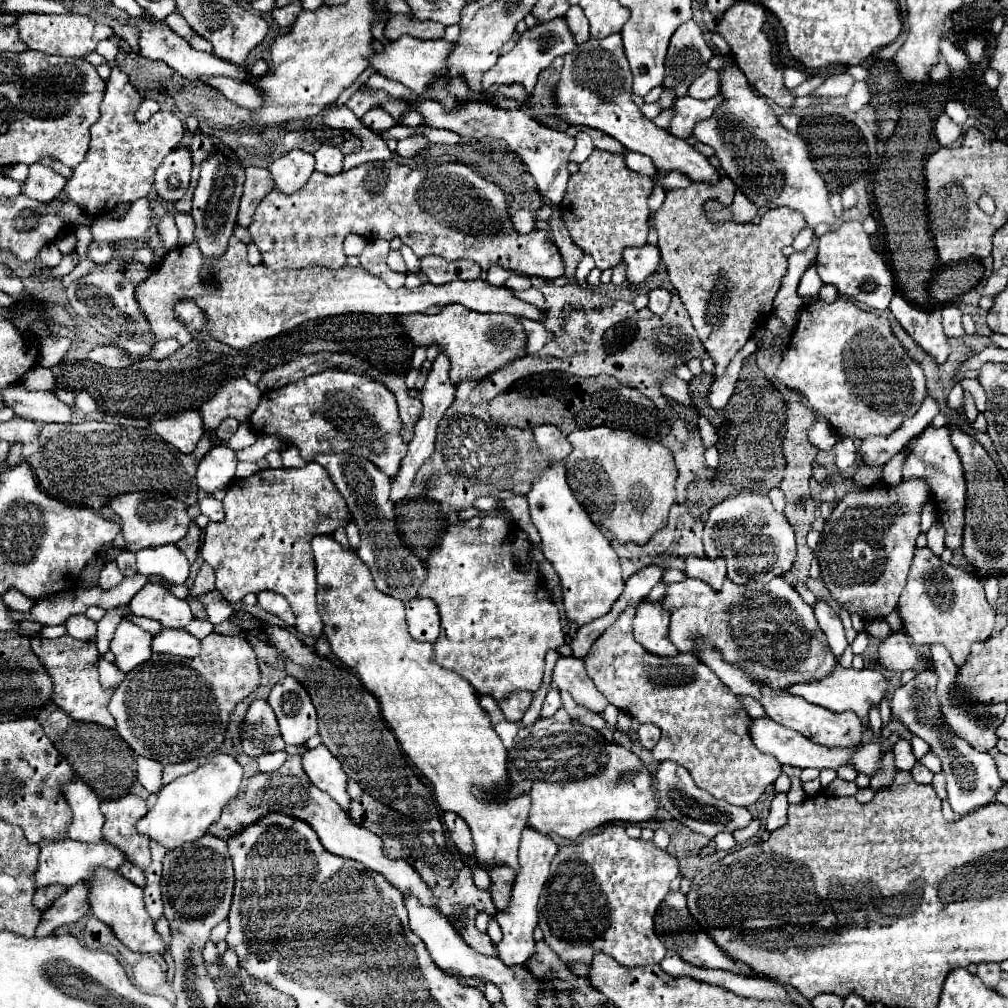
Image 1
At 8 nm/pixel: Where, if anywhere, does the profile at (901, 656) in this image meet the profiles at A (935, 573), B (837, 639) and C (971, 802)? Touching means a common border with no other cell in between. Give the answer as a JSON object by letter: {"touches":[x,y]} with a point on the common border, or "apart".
{"A":{"touches":[910,640]},"B":"apart","C":{"touches":[925,670]}}

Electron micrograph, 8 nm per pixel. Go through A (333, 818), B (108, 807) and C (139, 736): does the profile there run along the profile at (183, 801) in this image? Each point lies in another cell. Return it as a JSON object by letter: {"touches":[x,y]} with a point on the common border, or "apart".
{"A":{"touches":[221,812]},"B":{"touches":[136,826]},"C":{"touches":[209,757]}}

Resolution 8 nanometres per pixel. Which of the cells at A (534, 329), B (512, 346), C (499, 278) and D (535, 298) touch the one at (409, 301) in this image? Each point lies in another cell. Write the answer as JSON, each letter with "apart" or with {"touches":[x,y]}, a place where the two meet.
{"A":{"touches":[532,319]},"B":{"touches":[482,312]},"C":{"touches":[493,284]},"D":{"touches":[526,302]}}

